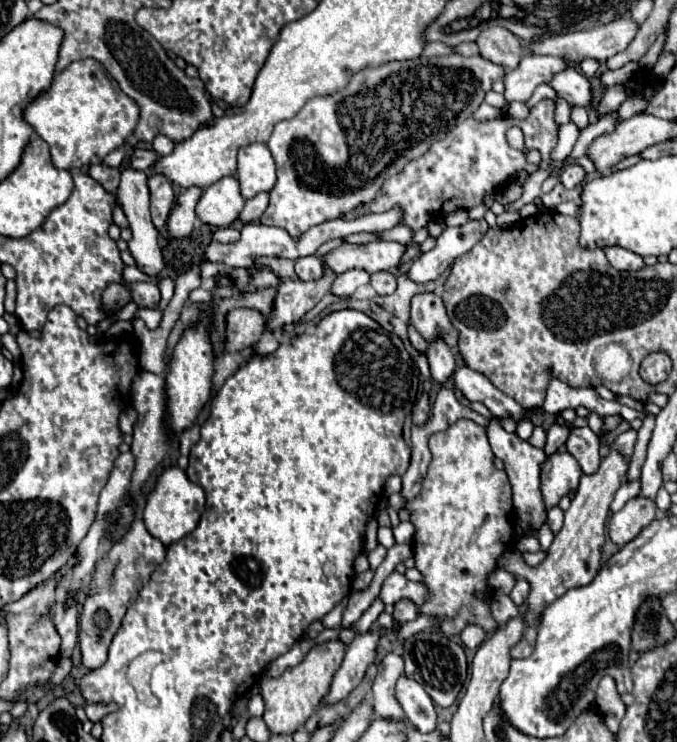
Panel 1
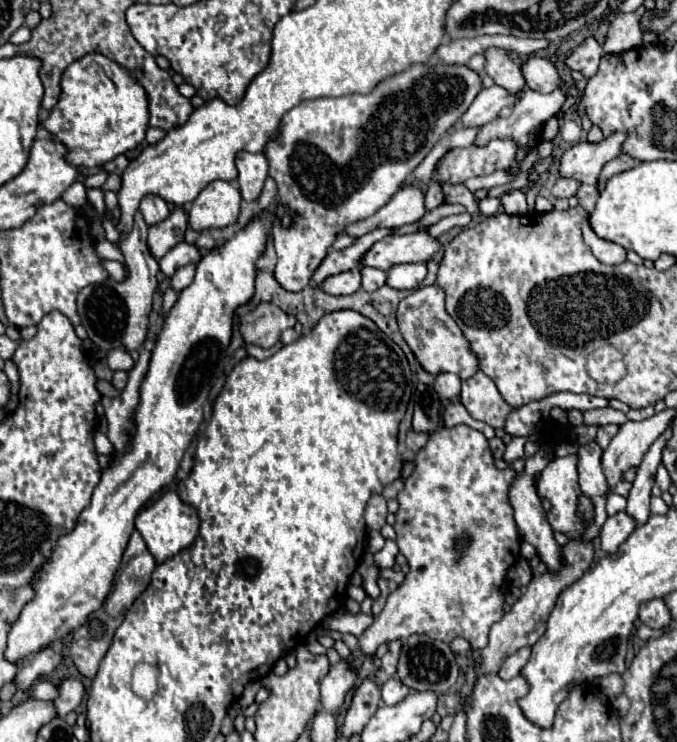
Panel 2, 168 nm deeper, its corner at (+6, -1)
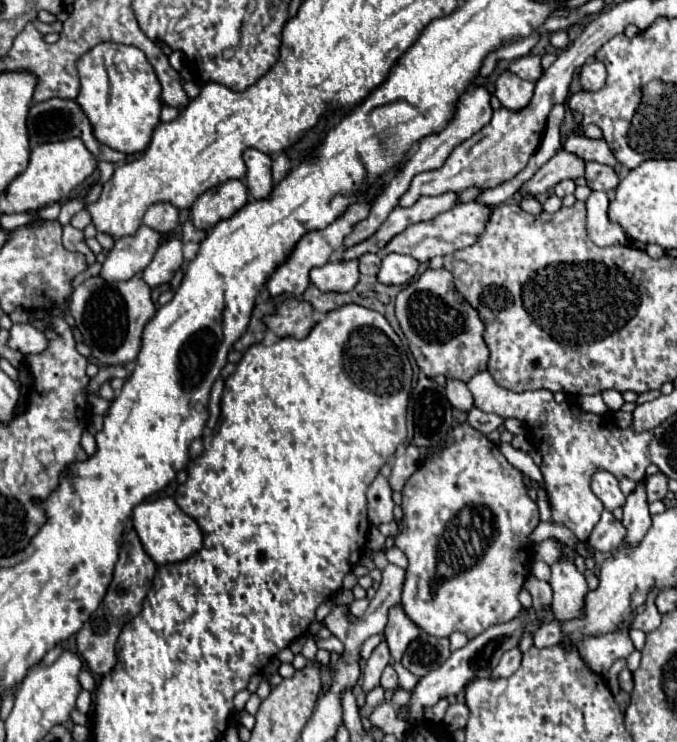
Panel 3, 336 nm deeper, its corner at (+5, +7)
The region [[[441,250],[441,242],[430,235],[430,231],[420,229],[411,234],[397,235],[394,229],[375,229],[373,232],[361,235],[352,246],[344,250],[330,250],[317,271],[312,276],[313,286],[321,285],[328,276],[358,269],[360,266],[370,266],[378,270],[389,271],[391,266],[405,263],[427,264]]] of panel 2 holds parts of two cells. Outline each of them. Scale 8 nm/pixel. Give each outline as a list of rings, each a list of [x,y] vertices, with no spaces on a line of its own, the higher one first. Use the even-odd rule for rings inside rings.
[[[375,229],[373,232],[361,235],[352,246],[348,246],[344,250],[330,250],[312,276],[313,286],[321,285],[321,282],[328,276],[358,269],[361,266],[363,256],[367,254],[370,247],[387,235],[394,235],[394,229]]]
[[[426,229],[411,234],[387,235],[370,247],[362,258],[361,266],[389,271],[397,264],[427,264],[439,250],[441,242]]]

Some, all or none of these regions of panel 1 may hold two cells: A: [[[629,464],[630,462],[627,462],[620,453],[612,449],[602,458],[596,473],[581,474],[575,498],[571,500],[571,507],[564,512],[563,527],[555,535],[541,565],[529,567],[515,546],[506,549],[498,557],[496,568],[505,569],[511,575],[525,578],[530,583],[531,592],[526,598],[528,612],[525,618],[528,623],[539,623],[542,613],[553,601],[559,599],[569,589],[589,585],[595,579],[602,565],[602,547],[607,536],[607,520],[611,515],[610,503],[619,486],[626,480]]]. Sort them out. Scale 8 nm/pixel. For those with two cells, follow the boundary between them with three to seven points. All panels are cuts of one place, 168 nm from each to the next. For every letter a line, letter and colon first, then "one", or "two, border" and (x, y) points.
A: one

